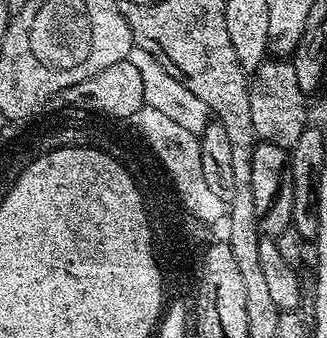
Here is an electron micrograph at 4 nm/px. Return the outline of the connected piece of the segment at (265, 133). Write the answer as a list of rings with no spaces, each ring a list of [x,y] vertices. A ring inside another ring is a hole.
[[[268,58],[252,73],[248,80],[250,93],[248,94],[248,110],[252,110],[252,126],[254,135],[259,141],[275,144],[287,150],[294,147],[294,143],[300,139],[300,134],[308,127],[306,120],[307,93],[300,90],[296,82],[296,70],[293,63],[286,58]]]

